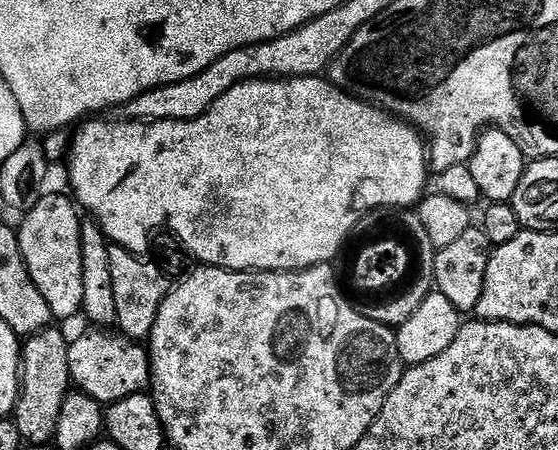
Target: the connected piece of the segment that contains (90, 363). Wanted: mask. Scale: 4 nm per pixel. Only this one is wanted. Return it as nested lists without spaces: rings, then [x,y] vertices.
[[[91,329],[88,335],[80,339],[72,338],[67,349],[72,384],[104,405],[146,392],[151,382],[148,348],[142,342],[127,339],[121,334],[107,334],[111,333],[103,329]]]

